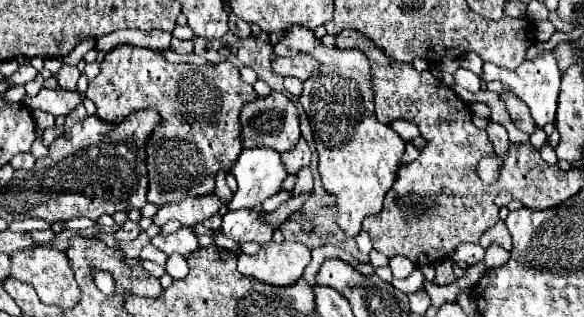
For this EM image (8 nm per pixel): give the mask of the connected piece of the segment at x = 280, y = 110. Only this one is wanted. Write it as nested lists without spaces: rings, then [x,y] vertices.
[[[272,92],[268,98],[258,98],[252,104],[246,104],[242,108],[242,136],[244,136],[244,148],[252,146],[268,146],[276,152],[288,152],[292,150],[300,140],[300,126],[298,126],[298,110],[294,102],[280,92]]]

